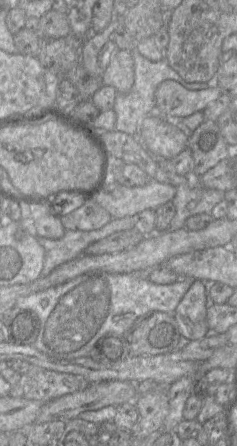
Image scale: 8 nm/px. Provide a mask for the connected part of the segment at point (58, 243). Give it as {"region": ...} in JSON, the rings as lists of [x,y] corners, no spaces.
{"region":[[[131,217],[112,219],[109,223],[97,230],[72,231],[66,230],[60,239],[47,239],[37,234],[33,219],[21,218],[21,226],[33,236],[44,248],[44,266],[40,276],[47,276],[59,265],[71,261],[84,253],[84,250],[100,239],[119,231],[133,228]]]}

